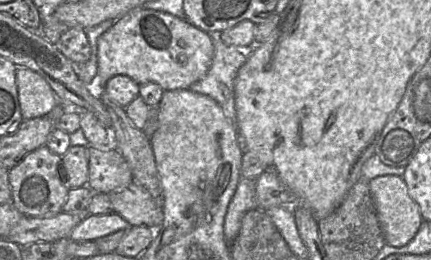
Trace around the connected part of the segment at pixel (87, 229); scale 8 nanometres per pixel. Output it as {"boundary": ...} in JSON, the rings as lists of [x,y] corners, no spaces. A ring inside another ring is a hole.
{"boundary":[[[116,213],[87,215],[70,233],[69,239],[78,242],[95,242],[118,231],[127,231],[129,223]]]}

